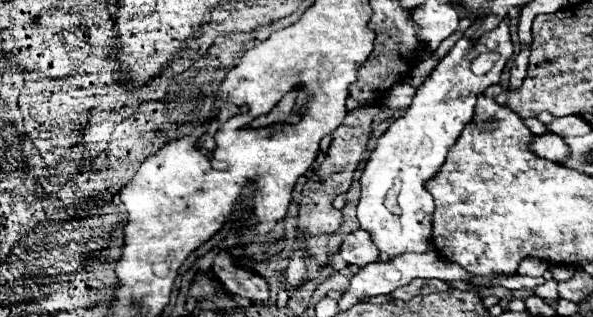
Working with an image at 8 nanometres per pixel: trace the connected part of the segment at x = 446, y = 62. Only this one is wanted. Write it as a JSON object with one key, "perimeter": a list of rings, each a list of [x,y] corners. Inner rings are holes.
{"perimeter":[[[473,22],[453,50],[431,72],[425,84],[417,88],[405,116],[397,118],[385,130],[363,168],[357,218],[361,228],[373,234],[377,248],[387,254],[387,258],[395,258],[405,252],[425,252],[429,248],[435,206],[425,182],[431,180],[443,166],[449,148],[459,138],[463,126],[471,120],[477,96],[491,84],[499,84],[499,76],[513,54],[507,22],[501,22],[495,30],[485,32],[481,38],[477,38],[475,46],[471,46],[477,28],[479,24]],[[489,52],[499,54],[495,66],[485,74],[473,74],[473,60]]]}

